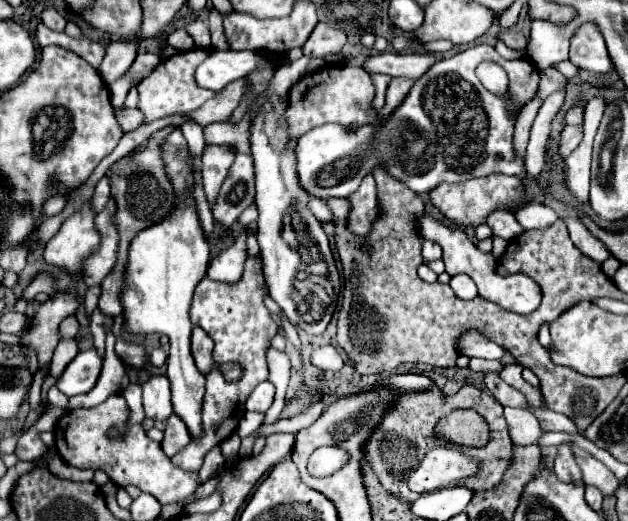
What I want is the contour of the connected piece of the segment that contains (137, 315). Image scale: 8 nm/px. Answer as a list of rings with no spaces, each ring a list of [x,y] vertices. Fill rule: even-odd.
[[[180,128],[168,136],[162,146],[162,158],[166,162],[172,184],[178,192],[180,206],[168,220],[154,224],[136,236],[130,244],[130,256],[126,266],[126,280],[122,290],[122,306],[126,314],[126,330],[134,334],[166,334],[170,338],[167,370],[165,375],[170,380],[174,412],[186,422],[192,436],[200,436],[200,400],[204,396],[204,376],[198,372],[192,354],[190,354],[190,304],[196,284],[206,276],[210,260],[210,244],[200,228],[198,210],[190,206],[190,152],[186,138]]]

